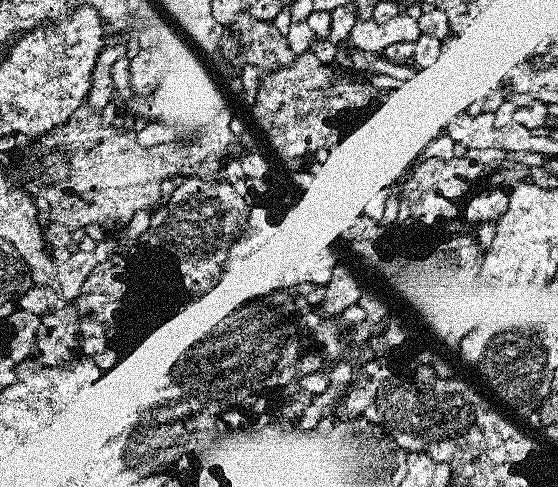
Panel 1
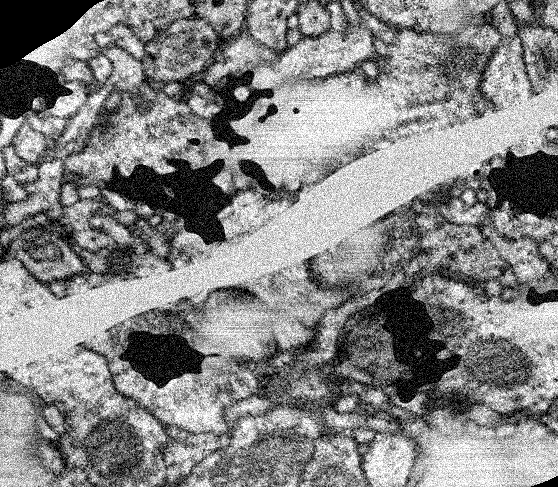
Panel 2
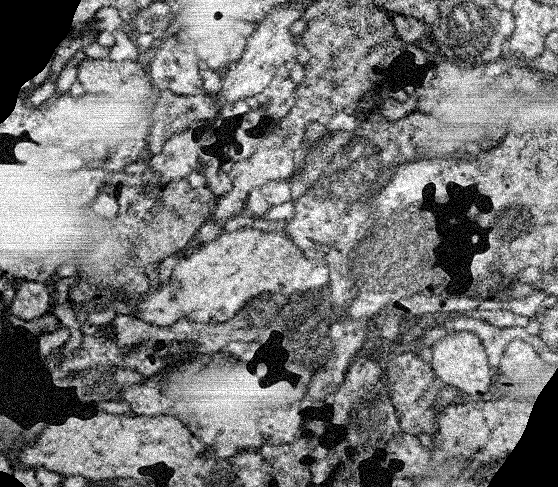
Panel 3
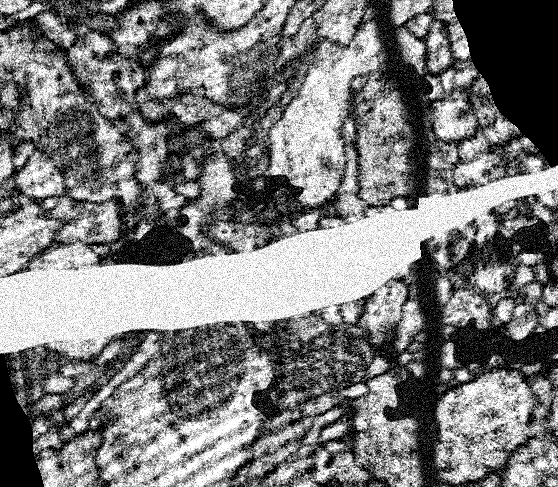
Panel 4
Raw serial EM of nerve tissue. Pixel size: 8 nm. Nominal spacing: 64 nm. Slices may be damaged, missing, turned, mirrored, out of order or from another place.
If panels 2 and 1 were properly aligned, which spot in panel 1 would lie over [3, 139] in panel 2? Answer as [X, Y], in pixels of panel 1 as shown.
[449, 37]

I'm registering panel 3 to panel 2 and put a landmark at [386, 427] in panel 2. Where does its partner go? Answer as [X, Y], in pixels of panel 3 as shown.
[441, 326]

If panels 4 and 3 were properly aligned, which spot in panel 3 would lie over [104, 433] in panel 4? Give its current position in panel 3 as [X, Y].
[523, 277]

